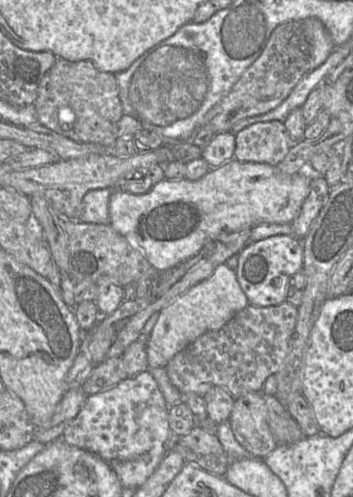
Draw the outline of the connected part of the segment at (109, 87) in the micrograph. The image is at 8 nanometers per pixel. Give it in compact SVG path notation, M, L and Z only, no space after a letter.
M57 59L41 79L36 100L37 124L76 142L112 147L123 107L114 74L98 70L90 61Z

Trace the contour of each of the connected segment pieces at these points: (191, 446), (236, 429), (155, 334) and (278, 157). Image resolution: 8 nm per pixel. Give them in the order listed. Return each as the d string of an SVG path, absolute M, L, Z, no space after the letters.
M197 424L186 435L176 439L176 449L187 463L193 463L212 474L223 476L229 466L229 457L218 436Z
M251 392L236 398L229 421L236 440L254 458L266 458L277 446L268 424L268 410L262 393Z
M226 263L218 265L210 277L191 287L159 311L158 319L148 336L148 367L166 368L173 357L190 343L208 331L222 328L249 303L236 271Z
M257 122L235 134L234 158L277 165L293 146L284 122Z

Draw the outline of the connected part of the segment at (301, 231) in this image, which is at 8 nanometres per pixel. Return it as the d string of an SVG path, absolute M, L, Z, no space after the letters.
M309 164L301 168L299 172L311 177L309 194L304 200L300 212L292 222L294 235L302 240L326 201L330 185L324 175L315 171Z

